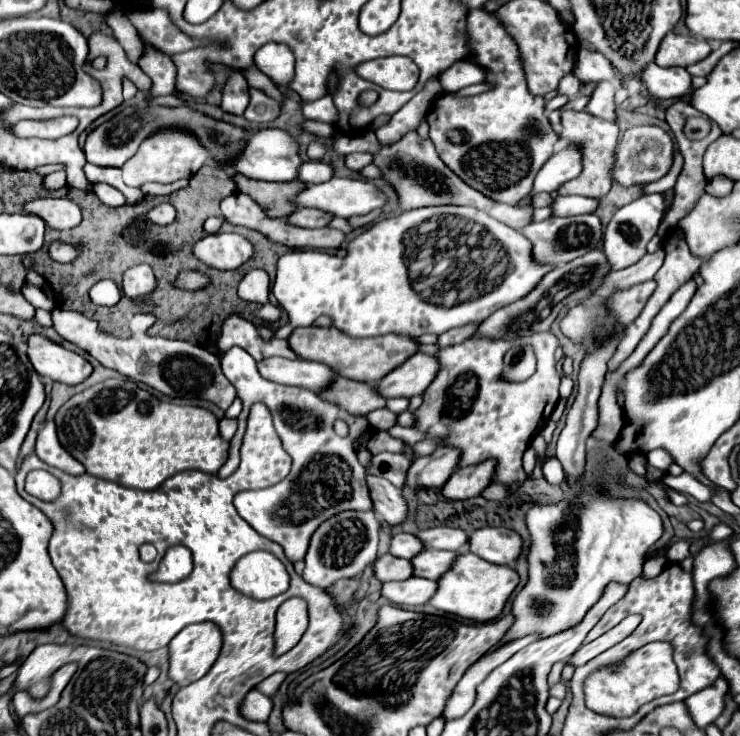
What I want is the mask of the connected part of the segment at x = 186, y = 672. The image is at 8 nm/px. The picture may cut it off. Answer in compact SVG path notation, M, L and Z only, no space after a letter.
M212 622L192 624L180 630L168 644L172 650L170 678L178 686L200 680L216 662L222 648L222 632Z

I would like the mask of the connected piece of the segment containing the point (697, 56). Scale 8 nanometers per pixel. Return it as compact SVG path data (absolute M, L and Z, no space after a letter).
M670 32L664 36L654 62L660 66L684 66L686 68L690 64L700 62L710 52L712 48L704 38L692 36L692 34Z

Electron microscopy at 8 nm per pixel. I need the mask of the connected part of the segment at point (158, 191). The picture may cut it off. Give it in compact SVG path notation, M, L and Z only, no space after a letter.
M180 180L180 182L172 182L172 184L154 184L154 182L150 182L150 184L144 184L140 190L142 190L142 194L144 196L164 196L164 194L172 194L172 192L176 192L176 190L180 190L180 188L184 188L184 186L188 186L188 180Z

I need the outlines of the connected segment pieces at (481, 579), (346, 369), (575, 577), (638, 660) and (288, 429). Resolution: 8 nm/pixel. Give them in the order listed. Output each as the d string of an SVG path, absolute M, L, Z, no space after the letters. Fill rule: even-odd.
M462 552L454 566L438 580L438 592L430 598L430 604L438 610L462 616L474 622L492 622L496 620L516 586L520 584L520 576L510 566L496 566L492 562L482 560L472 552Z
M306 326L306 328L294 328L294 332L290 334L290 346L304 360L324 362L344 378L370 384L370 382L378 382L396 366L404 364L412 354L418 352L420 344L416 342L416 338L402 336L402 334L384 334L376 338L352 338L334 326L330 328Z
M588 484L572 498L552 506L534 506L526 514L532 534L528 556L528 584L514 600L514 626L504 644L538 632L542 638L576 626L612 580L630 584L644 564L644 556L662 536L660 516L640 500L612 500L596 494Z
M652 642L636 652L632 652L616 670L596 670L590 674L584 682L584 692L586 692L586 706L594 710L596 714L612 716L612 718L626 718L630 714L636 714L640 706L646 702L672 694L678 688L678 670L672 660L672 646L668 642Z
M234 346L226 352L216 352L222 364L224 376L232 382L238 392L238 398L244 402L244 410L238 416L238 432L230 442L228 462L220 468L218 476L230 476L240 464L240 446L246 430L246 418L252 404L262 402L272 414L273 424L282 441L284 450L292 456L290 474L264 490L258 492L240 492L234 498L238 514L262 536L280 544L290 562L304 560L312 532L328 518L342 510L372 510L372 498L366 484L366 468L358 462L354 442L370 430L370 424L364 416L352 416L340 406L320 398L316 392L304 390L300 386L284 386L260 376L256 360L242 348ZM344 420L352 426L352 462L350 462L350 438L342 438L334 432L334 422Z

